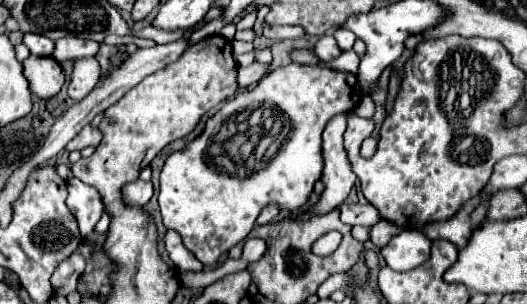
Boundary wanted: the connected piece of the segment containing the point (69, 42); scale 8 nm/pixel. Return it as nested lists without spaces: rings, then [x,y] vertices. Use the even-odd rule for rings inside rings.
[[[67,37],[61,41],[55,41],[53,59],[59,63],[73,61],[79,57],[93,57],[99,51],[99,43],[91,39],[79,39],[79,37]]]

